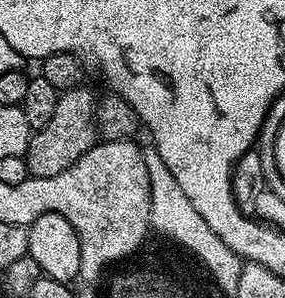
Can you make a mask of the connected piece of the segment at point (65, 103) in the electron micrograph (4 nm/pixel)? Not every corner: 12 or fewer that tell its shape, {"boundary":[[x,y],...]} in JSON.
{"boundary":[[60,92],[23,155],[31,178],[70,169],[98,142],[97,92]]}

